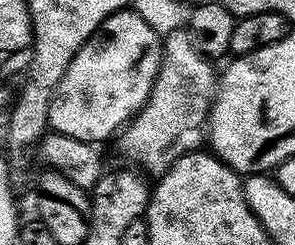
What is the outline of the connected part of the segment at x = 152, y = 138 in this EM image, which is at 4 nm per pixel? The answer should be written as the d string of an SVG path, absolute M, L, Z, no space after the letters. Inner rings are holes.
M188 29L164 35L161 67L149 99L115 138L122 156L129 161L126 163L136 164L146 175L160 176L179 160L179 156L202 149L207 138L209 109L213 106L219 81L218 71L213 71L213 66L210 59L197 51Z

